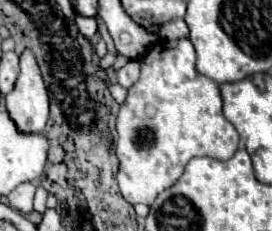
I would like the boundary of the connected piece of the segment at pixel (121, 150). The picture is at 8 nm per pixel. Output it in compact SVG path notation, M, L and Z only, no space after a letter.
M180 38L178 42L158 42L150 48L150 52L142 58L142 74L138 78L138 82L134 86L128 88L128 96L124 100L124 104L120 106L118 110L118 116L116 116L116 130L118 130L118 138L116 138L116 156L120 160L120 166L118 166L118 174L116 174L116 180L118 180L118 186L120 186L120 192L122 196L126 198L126 202L130 204L152 204L156 200L156 196L160 192L164 192L166 188L170 188L184 172L184 166L188 164L190 158L194 156L208 156L208 158L214 158L214 160L230 160L234 156L234 152L238 150L238 132L236 128L224 118L222 114L222 98L220 98L220 88L214 80L202 76L198 70L196 70L196 52L194 52L194 46L188 38Z

